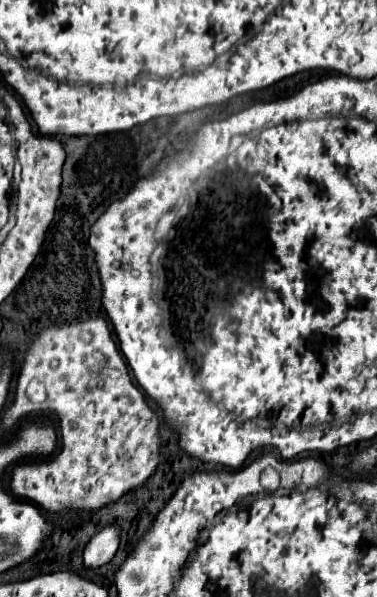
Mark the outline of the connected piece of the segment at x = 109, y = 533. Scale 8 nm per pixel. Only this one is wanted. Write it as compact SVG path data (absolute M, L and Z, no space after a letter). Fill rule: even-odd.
M116 525L104 527L98 535L90 539L90 543L84 549L84 567L86 569L98 569L100 565L106 565L120 543L120 529Z

